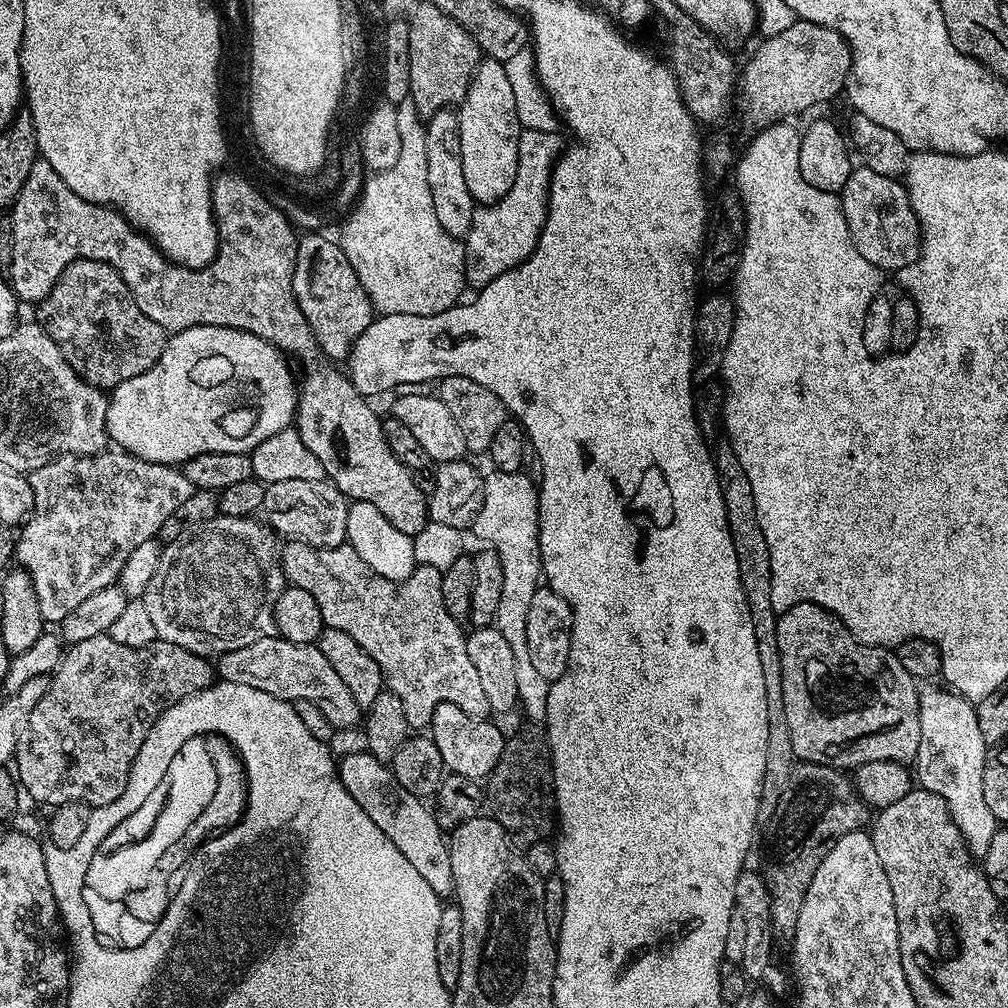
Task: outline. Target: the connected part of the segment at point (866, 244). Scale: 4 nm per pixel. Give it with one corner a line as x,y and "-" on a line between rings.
867,166
853,167
838,193
846,214
846,226
856,243
858,254
881,270
896,264
918,244
918,227
905,185
897,177
878,174

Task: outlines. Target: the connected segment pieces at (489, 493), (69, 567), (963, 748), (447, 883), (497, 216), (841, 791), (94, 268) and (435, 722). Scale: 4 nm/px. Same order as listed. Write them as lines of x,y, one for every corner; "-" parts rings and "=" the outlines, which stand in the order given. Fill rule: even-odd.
489,471
484,476
484,501
480,507
480,513
474,521
474,529
478,535
489,542
500,556
502,570
504,571
504,585
502,586
502,598
498,602
494,627
510,642
510,650
514,650
516,659
516,679
540,680
538,670
532,668
526,646
526,614
530,614
530,598
534,598
538,587
538,581
542,576
540,558
535,547
528,545
528,524
524,519
528,511
535,509
538,504
538,488
530,477
524,476
523,471
501,472
=
105,450
91,456
69,454
57,458
51,464
36,469
31,482
37,497
48,495
49,502
56,505
48,512
45,528
32,523
24,526
24,537
18,540
18,560
31,575
41,614
48,622
64,620
78,602
90,598
90,594
98,594
98,590
111,587
131,551
156,538
166,518
170,518
194,491
190,478
186,478
179,467
140,460
123,450
=
924,682
920,690
920,725
922,738
914,761
914,776
919,787
940,796
965,849
973,857
982,858
990,838
998,831
998,821
990,814
986,798
982,798
982,774
986,742
978,730
973,701
947,686
=
367,750
356,752
345,760
341,759
338,771
340,779
352,793
352,797
374,814
374,819
381,830
395,841
406,860
422,874
422,878
430,882
430,890
434,890
434,894
438,897
451,897
454,889
448,853
450,844
446,836
440,833
442,824
433,816
433,809
429,805
427,808
424,805
427,803
421,797
407,792
400,784
388,778
384,780
384,775
389,775
389,765
385,761
374,758
=
525,128
518,142
516,175
508,189
495,202
473,211
466,237
464,274
473,289
485,288
498,274
516,268
536,249
548,218
548,192
554,165
561,155
557,133
=
797,763
792,769
792,777
778,798
778,806
767,821
768,824
768,865
762,868
762,875
770,894
770,922
772,923
772,939
777,945
791,945
798,930
798,914
802,910
802,902
806,898
806,890
810,886
810,878
814,878
814,870
830,854
840,839
851,832
859,832
869,823
870,809
849,787
843,785
844,780
835,768
827,768
824,764
=
78,259
67,264
47,296
39,301
38,308
40,308
38,317
40,327
56,343
58,350
62,350
66,362
70,362
72,369
87,384
92,384
101,390
116,388
122,382
138,378
138,374
150,370
150,366
158,362
166,343
164,328
158,326
154,318
142,314
138,302
130,294
120,272
106,262
=
442,701
437,705
432,715
430,737
437,744
440,754
442,754
442,762
449,773
455,774
468,782
480,782
492,775
494,766
504,749
506,736
505,733
500,733
498,725
491,724
490,721
491,719
488,718
476,720
470,714
466,714
466,710
454,706
448,701

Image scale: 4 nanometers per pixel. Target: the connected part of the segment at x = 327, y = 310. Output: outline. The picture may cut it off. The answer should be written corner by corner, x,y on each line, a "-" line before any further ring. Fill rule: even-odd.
301,235
297,239
292,289
302,314
308,320
308,328
312,331
315,343
318,346
320,344
321,348
332,358
343,359
347,357
352,341
374,318
374,309
372,303
368,300
362,282
358,282
358,274
354,274
346,254
333,237
331,240
328,236

